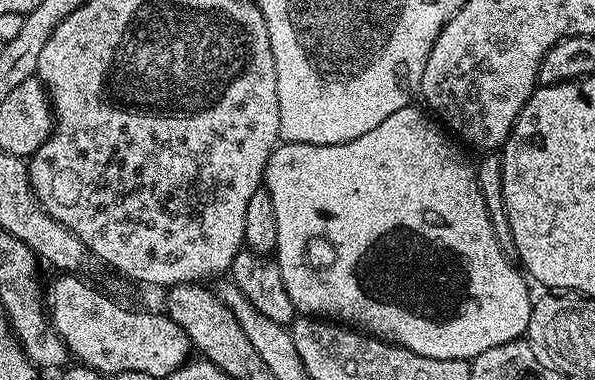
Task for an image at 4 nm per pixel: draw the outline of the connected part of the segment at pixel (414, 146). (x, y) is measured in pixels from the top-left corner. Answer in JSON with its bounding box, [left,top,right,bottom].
[264,106,532,361]

